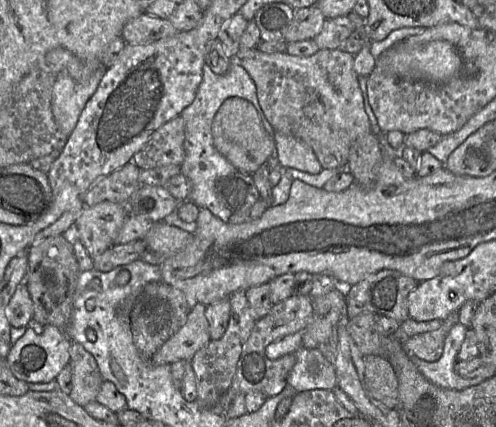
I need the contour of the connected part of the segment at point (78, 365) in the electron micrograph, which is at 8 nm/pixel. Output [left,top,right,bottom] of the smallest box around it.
[68,340,104,407]

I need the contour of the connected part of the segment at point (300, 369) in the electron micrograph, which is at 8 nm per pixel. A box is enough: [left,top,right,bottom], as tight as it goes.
[287,347,339,392]

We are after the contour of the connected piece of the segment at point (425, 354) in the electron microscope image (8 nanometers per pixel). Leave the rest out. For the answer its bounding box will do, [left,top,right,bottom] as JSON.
[404,312,459,362]

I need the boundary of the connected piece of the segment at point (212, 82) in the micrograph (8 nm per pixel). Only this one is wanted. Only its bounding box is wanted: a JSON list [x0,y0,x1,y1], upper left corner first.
[180,60,273,222]

